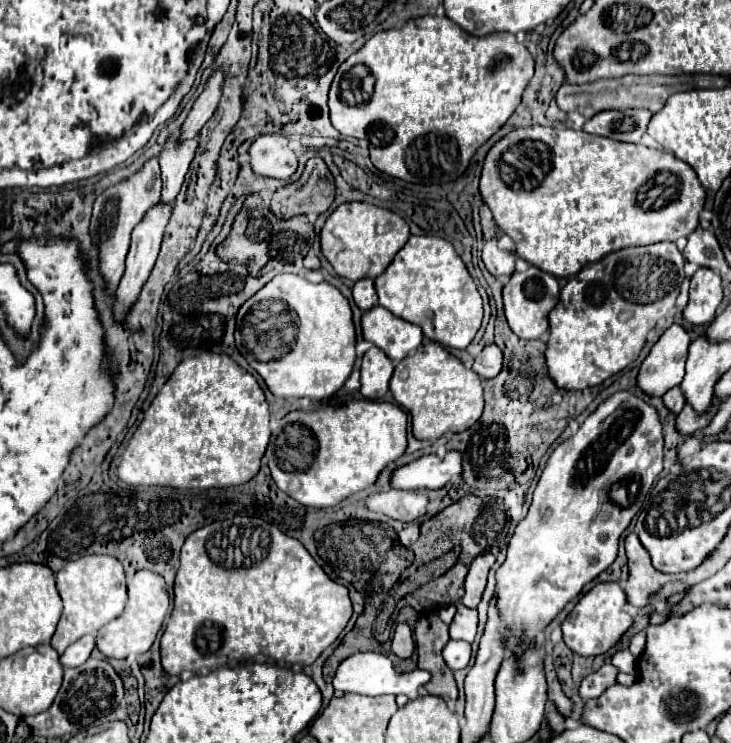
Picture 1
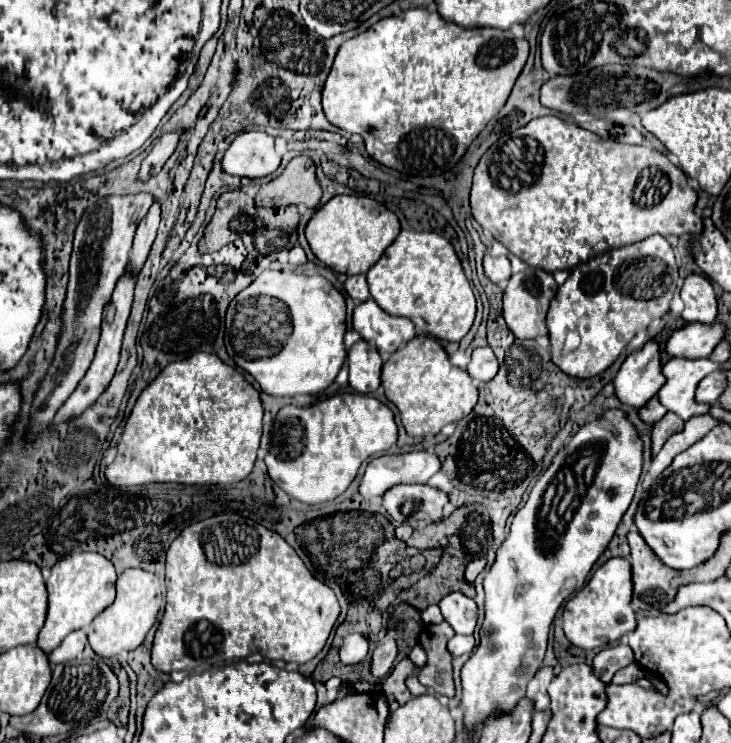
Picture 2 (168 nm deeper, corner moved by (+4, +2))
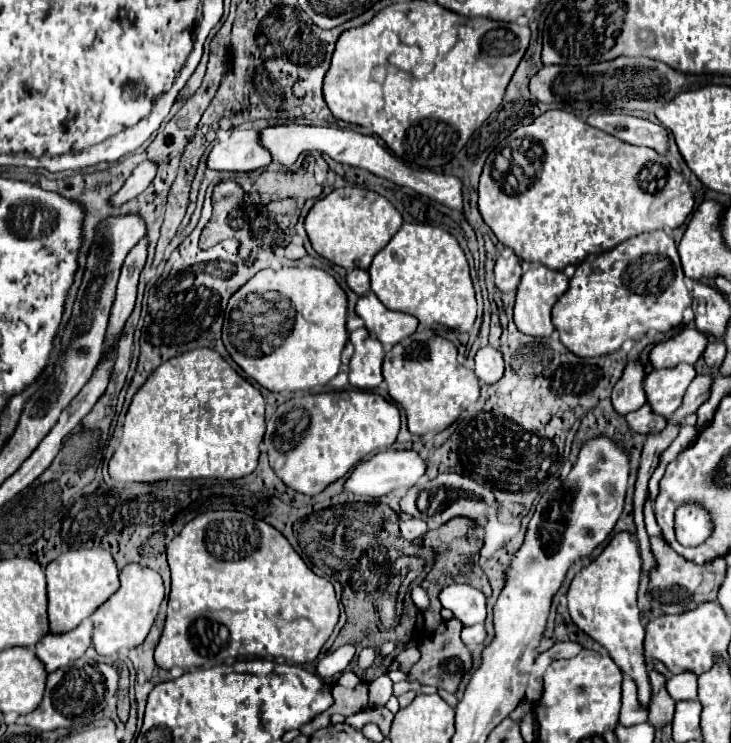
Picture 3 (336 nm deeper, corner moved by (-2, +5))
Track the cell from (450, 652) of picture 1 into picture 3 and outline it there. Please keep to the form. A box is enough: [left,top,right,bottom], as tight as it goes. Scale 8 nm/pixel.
[462,624,486,648]

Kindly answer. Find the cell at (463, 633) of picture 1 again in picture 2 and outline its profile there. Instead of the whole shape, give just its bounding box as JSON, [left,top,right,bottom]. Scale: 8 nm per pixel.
[438,591,478,635]

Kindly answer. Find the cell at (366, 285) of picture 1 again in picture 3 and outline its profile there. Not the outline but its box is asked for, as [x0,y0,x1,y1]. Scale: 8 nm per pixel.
[346,270,370,296]

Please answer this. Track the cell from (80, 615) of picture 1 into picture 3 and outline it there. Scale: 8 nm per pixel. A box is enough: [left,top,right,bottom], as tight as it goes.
[46,550,118,634]

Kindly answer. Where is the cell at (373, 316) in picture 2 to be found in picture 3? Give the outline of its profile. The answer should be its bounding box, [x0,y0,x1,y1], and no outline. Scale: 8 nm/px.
[356,292,418,348]

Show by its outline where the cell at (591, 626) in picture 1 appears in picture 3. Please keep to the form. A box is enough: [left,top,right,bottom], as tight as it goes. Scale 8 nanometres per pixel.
[568,532,650,706]

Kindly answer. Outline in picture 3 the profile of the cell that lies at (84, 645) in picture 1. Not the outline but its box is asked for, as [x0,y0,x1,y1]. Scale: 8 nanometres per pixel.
[36,618,92,672]

